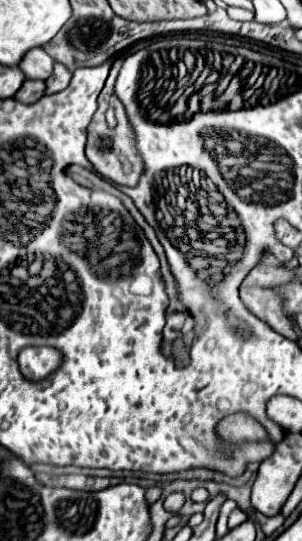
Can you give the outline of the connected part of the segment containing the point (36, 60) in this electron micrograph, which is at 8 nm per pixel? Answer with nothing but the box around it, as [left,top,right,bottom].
[19,49,55,79]

